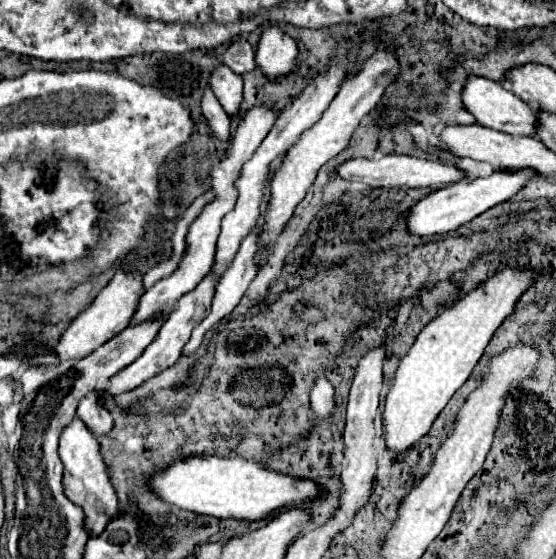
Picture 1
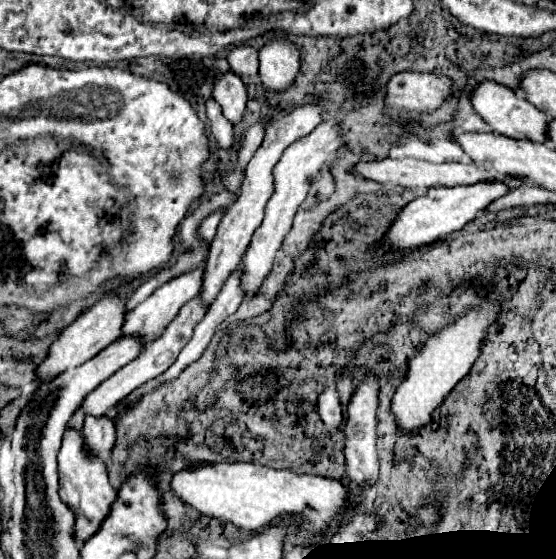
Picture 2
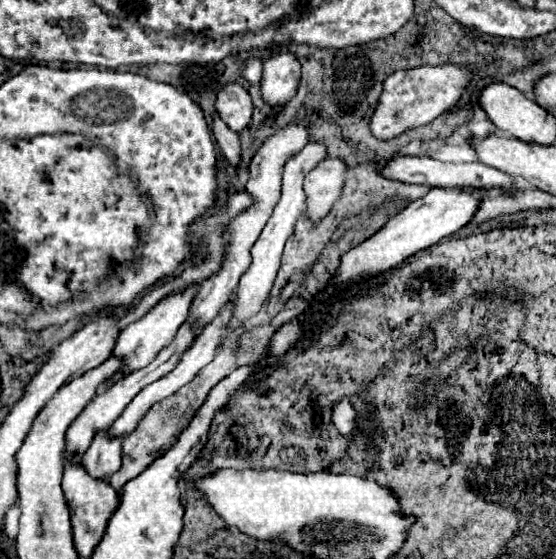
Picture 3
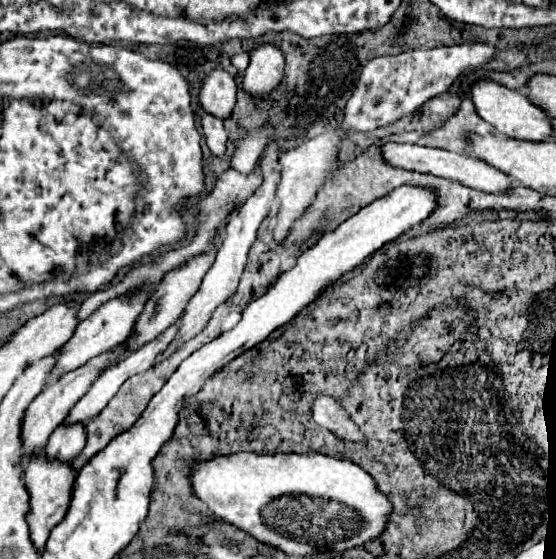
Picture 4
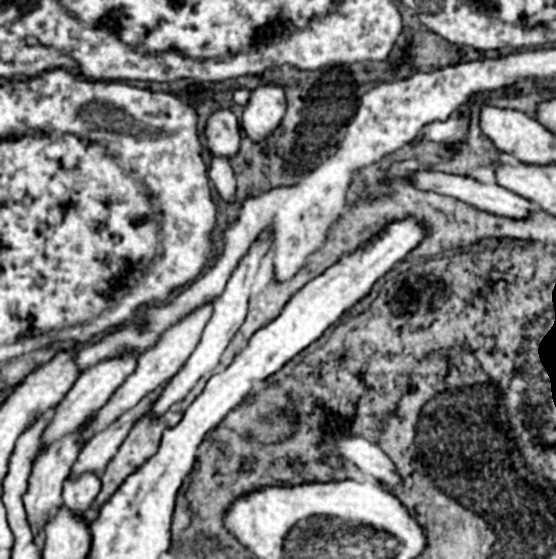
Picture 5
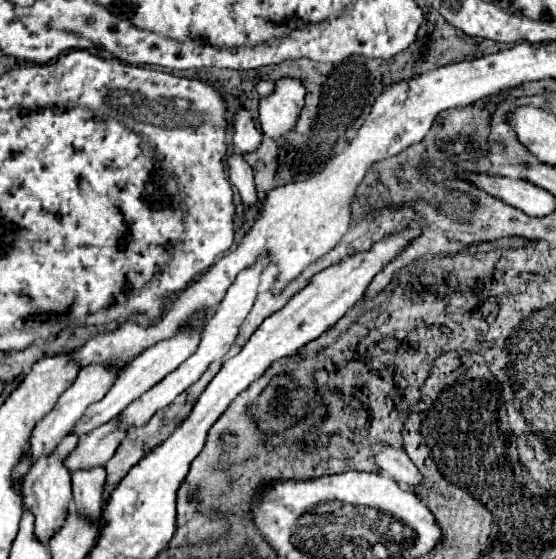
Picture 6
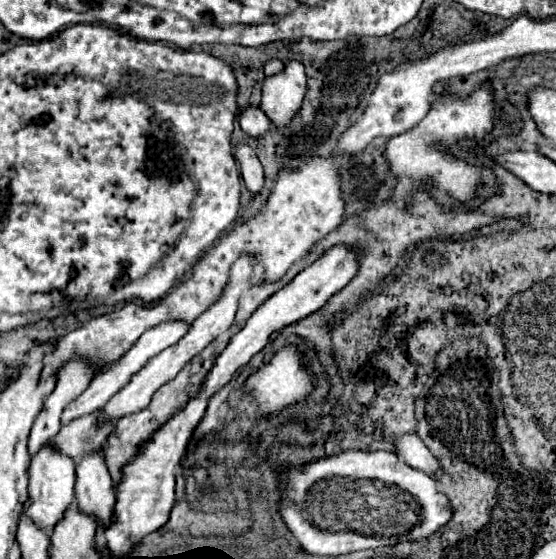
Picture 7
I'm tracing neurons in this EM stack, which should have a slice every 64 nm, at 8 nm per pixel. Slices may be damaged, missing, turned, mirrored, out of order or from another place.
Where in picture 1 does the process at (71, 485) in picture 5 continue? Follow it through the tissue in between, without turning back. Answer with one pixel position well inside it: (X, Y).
(99, 421)

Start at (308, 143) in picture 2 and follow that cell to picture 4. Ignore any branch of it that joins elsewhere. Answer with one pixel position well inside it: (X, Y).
(220, 284)

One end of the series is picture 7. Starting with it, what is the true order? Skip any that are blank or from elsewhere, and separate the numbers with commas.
7, 6, 5, 4, 3, 2, 1

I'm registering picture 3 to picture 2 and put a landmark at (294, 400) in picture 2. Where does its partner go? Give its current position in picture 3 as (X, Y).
(300, 401)

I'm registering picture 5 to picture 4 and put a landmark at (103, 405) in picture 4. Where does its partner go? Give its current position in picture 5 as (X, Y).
(119, 442)

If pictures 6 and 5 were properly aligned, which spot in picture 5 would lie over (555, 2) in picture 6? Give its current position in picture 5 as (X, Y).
(536, 8)

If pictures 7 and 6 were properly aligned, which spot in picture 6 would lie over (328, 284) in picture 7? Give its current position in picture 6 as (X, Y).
(326, 309)

